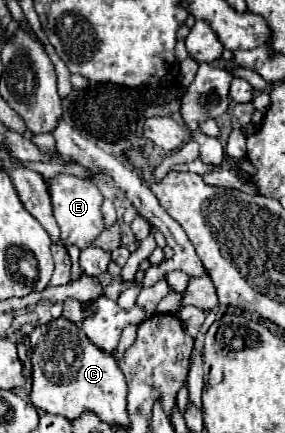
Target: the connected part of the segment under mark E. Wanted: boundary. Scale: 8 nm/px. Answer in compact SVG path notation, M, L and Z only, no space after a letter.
M58 174L54 178L48 180L50 184L50 198L52 198L52 206L54 206L54 216L58 220L60 226L60 238L64 244L72 244L82 248L88 248L92 244L92 240L104 230L104 222L102 222L102 194L96 188L96 184L92 180L82 180L70 174Z

